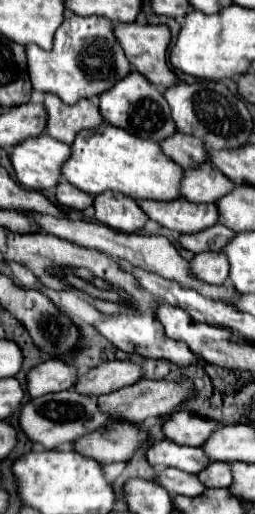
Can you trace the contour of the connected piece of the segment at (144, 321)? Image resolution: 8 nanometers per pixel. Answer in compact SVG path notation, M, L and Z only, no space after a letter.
M133 313L133 315L111 315L101 323L95 323L95 327L99 329L101 335L105 335L117 349L125 351L125 353L137 353L141 357L147 359L165 359L177 367L189 367L189 365L197 365L197 355L191 353L191 349L185 343L177 343L173 339L169 339L165 335L163 325L157 321L157 317L153 313Z

